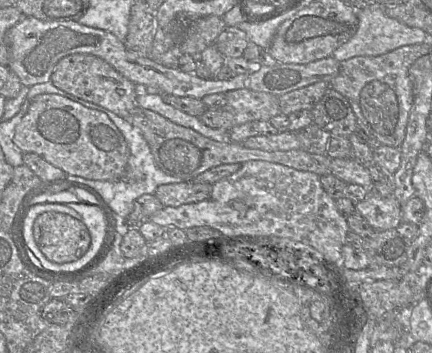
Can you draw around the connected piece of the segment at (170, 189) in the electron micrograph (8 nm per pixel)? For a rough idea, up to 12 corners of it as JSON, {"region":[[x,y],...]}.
{"region":[[182,181],[160,185],[163,206],[178,207],[210,197],[211,184]]}

